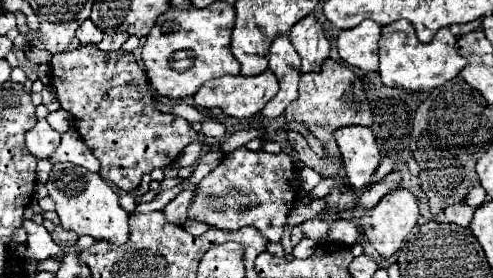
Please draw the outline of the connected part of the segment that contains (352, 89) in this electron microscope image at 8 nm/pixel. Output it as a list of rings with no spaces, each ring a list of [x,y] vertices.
[[[328,59],[322,65],[320,73],[304,73],[300,77],[300,97],[288,105],[284,113],[286,121],[298,121],[308,127],[308,131],[324,145],[330,155],[338,155],[338,145],[334,139],[334,131],[346,125],[372,125],[372,109],[368,107],[368,99],[362,87],[360,77],[346,65]]]

